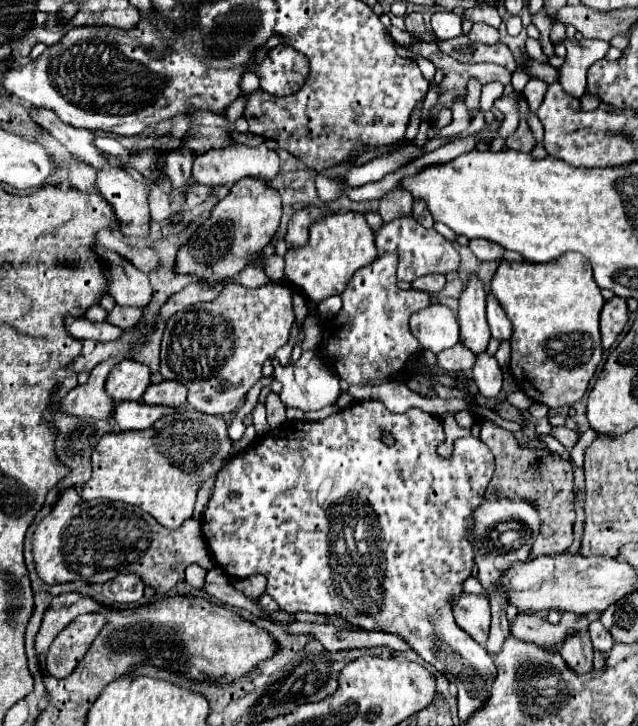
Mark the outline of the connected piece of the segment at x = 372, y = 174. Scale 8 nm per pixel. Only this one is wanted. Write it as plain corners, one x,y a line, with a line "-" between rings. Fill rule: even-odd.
405,147
401,151
395,151
395,153
387,153
379,159
373,159
365,165
359,165
359,167
351,167
349,173
345,175
345,183
351,185
351,187
359,187
359,185
365,185
365,183
371,183
371,181
379,181
383,179
387,173
399,169
401,165
409,163
411,159
419,157
421,155
421,149
419,147

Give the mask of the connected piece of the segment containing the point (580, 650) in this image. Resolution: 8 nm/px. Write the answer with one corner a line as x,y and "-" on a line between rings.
575,631
569,635
563,641
559,653
563,655
565,663
577,673
587,673
593,669
593,645
589,631

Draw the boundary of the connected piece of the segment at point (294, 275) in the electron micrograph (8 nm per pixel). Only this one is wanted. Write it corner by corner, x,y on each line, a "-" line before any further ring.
333,213
309,227
309,241
301,247
289,247
285,255
285,281
303,291
311,301
319,303
331,295
339,295
349,277
377,257
373,231
361,213

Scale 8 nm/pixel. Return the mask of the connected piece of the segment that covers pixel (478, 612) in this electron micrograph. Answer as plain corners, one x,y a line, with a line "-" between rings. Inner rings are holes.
461,593
461,597
453,603
453,613
457,625
469,633
479,645
485,645
489,635
489,599
485,595

